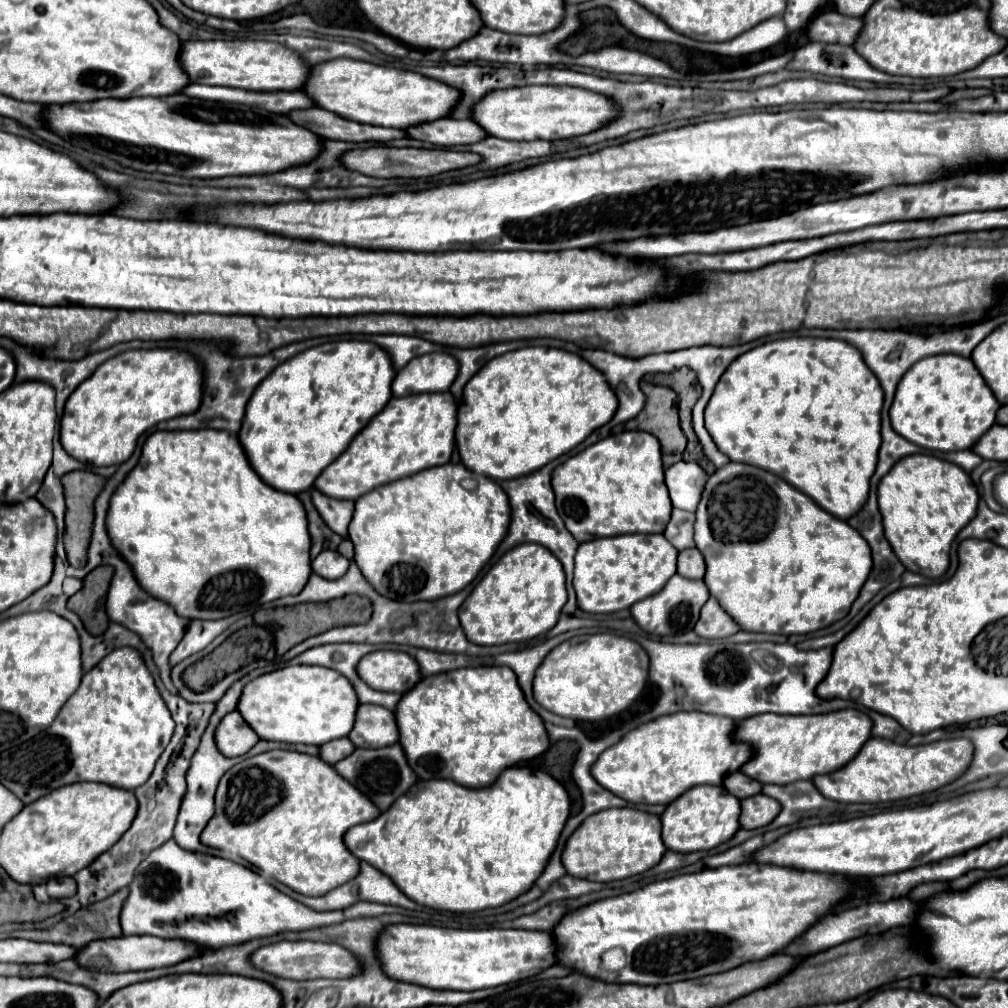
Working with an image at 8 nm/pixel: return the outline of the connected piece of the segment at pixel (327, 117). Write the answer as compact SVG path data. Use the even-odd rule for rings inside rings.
M308 108L296 110L288 114L296 124L316 132L326 140L344 140L344 142L380 142L386 144L390 140L408 138L406 130L382 128L372 124L360 124L354 120L346 120L338 114L332 114L324 108Z

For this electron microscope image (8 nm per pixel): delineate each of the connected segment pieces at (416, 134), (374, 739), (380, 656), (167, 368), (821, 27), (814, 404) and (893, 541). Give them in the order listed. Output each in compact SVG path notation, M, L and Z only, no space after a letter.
M442 118L436 122L426 122L420 126L408 128L410 136L416 140L426 140L438 146L466 146L474 144L476 140L488 138L480 124L472 124L472 120L456 120L456 118Z
M360 704L356 724L348 736L358 748L384 748L398 742L398 726L392 710L376 704Z
M380 650L364 656L358 664L358 674L370 688L398 694L406 694L422 678L416 660L396 650Z
M172 348L120 352L100 364L96 372L72 392L60 422L60 442L64 450L80 462L90 462L94 466L118 466L132 456L138 438L148 428L158 422L196 412L200 406L200 380L204 380L204 372L200 372L200 364L196 364L196 358L190 352Z
M826 10L818 14L810 26L808 36L814 42L828 42L828 44L854 44L860 30L864 26L862 18L842 16L836 10Z
M780 338L766 342L762 346L756 346L748 350L744 356L738 356L730 366L728 372L720 378L720 384L716 384L716 392L712 394L712 400L708 402L706 408L706 428L712 436L712 440L718 444L720 452L724 452L732 462L746 462L752 466L758 466L762 470L774 472L806 496L810 496L820 508L830 512L832 516L840 520L852 518L868 500L868 490L870 490L870 478L876 470L878 462L878 450L882 444L880 438L880 424L882 424L882 404L884 404L884 392L880 388L880 382L876 376L872 376L872 370L864 364L864 358L856 348L850 344L844 344L842 340L832 340L832 338Z
M912 454L880 480L878 506L886 538L906 570L938 578L950 566L950 546L956 534L976 516L978 490L960 466L936 456Z

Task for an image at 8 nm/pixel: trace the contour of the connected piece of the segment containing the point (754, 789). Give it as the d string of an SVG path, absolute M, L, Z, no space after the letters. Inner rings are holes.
M734 772L730 776L724 778L724 788L728 792L732 792L736 798L748 798L748 796L756 796L762 792L762 784L756 782L754 778L742 774L742 772Z

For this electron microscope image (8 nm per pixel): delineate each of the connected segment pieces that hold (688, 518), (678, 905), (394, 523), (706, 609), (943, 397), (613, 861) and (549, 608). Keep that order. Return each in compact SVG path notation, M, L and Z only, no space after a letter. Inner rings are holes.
M674 508L672 510L672 518L664 530L664 536L668 538L668 542L672 546L676 546L678 550L686 550L686 548L694 548L694 514L692 512L684 512Z
M738 864L738 866L720 866L714 870L702 870L696 874L684 874L684 876L674 876L670 880L662 880L662 882L654 882L648 884L636 892L630 894L622 894L616 898L606 898L606 900L598 900L590 906L578 908L568 912L562 922L552 930L556 940L560 940L560 964L562 966L574 966L576 970L580 970L586 976L594 976L600 978L604 982L632 982L632 984L670 984L670 982L680 982L680 980L690 980L690 978L700 978L700 976L708 976L708 974L716 974L716 972L728 972L740 964L746 964L748 960L764 960L770 958L778 952L782 952L792 940L796 940L798 936L802 936L808 928L812 928L818 920L822 920L824 916L830 916L828 908L832 908L832 904L836 904L834 900L840 900L840 896L844 896L844 884L840 884L840 880L846 880L846 876L814 876L814 872L788 872L788 868L758 868L758 864ZM610 948L626 948L626 966L622 970L616 972L608 972L600 968L602 962L602 954Z
M444 464L404 480L384 484L360 496L360 500L356 500L356 512L350 522L348 536L356 550L354 560L358 568L382 596L398 602L436 600L460 592L478 576L496 552L498 544L504 540L510 512L508 496L504 496L504 490L496 480L476 476L464 464ZM466 480L472 480L472 490L466 488Z
M710 596L710 600L702 606L694 632L702 638L716 640L716 638L728 638L728 636L736 634L738 630L740 630L740 626L720 608L716 598Z
M940 354L918 360L904 374L890 408L890 420L892 428L906 440L912 440L928 450L954 452L970 450L994 424L998 408L1000 404L992 396L992 390L986 386L971 358Z
M608 808L584 820L584 824L568 838L562 864L572 876L592 876L588 878L592 882L612 882L650 870L662 860L664 852L660 816L636 808Z
M520 544L506 552L474 586L472 594L460 606L458 618L472 644L496 646L530 640L548 632L558 622L564 604L566 578L560 560L540 544Z

